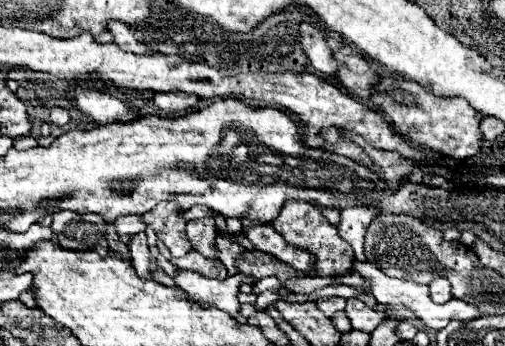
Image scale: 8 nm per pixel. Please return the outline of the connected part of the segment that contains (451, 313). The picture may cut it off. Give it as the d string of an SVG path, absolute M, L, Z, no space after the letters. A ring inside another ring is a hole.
M354 260L352 262L352 270L358 272L360 276L368 278L370 280L370 294L380 302L380 304L388 304L388 306L394 306L394 304L402 304L402 306L408 306L422 322L424 326L432 328L432 330L442 330L446 328L446 324L450 320L472 320L476 316L480 316L480 312L476 310L476 306L470 306L462 300L456 300L452 298L450 302L446 304L434 304L432 298L430 298L430 288L428 286L422 286L422 284L416 284L416 282L410 282L410 280L396 280L396 278L388 278L386 274L382 274L382 270L378 270L374 264L370 262L358 262Z

